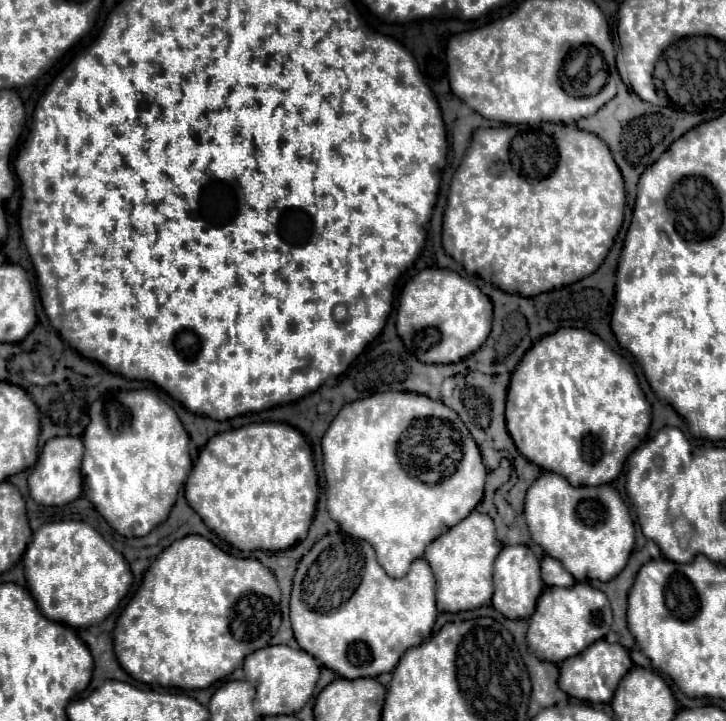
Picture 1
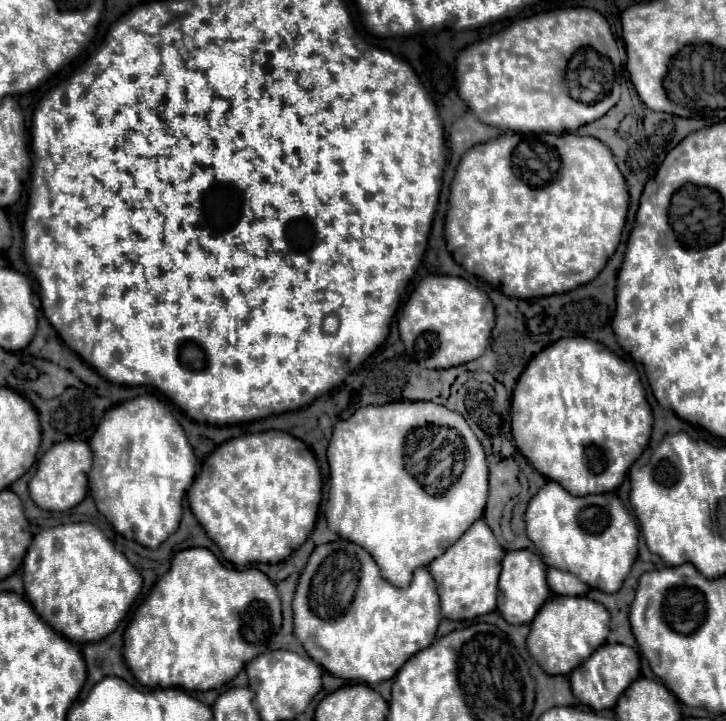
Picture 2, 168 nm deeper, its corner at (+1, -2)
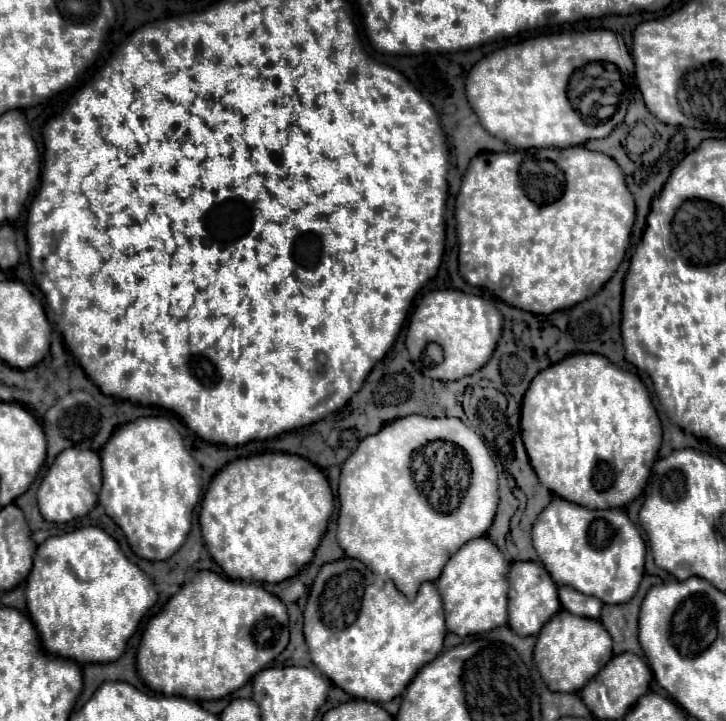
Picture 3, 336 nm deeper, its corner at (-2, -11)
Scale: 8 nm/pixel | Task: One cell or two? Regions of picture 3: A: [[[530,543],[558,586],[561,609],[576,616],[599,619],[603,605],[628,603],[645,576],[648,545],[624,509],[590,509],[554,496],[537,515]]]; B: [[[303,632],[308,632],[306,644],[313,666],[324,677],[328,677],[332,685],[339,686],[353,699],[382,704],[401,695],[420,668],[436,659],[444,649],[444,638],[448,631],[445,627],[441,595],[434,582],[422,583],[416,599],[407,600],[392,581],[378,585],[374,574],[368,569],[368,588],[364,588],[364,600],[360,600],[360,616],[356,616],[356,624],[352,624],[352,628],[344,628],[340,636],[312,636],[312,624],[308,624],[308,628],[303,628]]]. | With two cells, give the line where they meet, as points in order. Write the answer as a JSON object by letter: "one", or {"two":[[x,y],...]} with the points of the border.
{"A":{"two":[[558,586],[560,584],[569,585],[583,593],[593,595],[603,604]]},"B":"one"}

